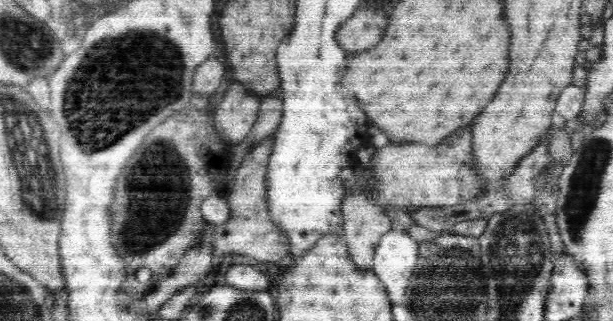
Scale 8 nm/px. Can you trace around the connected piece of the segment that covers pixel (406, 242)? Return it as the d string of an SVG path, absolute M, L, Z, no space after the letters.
M397 228L379 238L374 252L373 272L385 284L393 304L401 304L405 300L409 280L415 277L418 250L418 242Z

